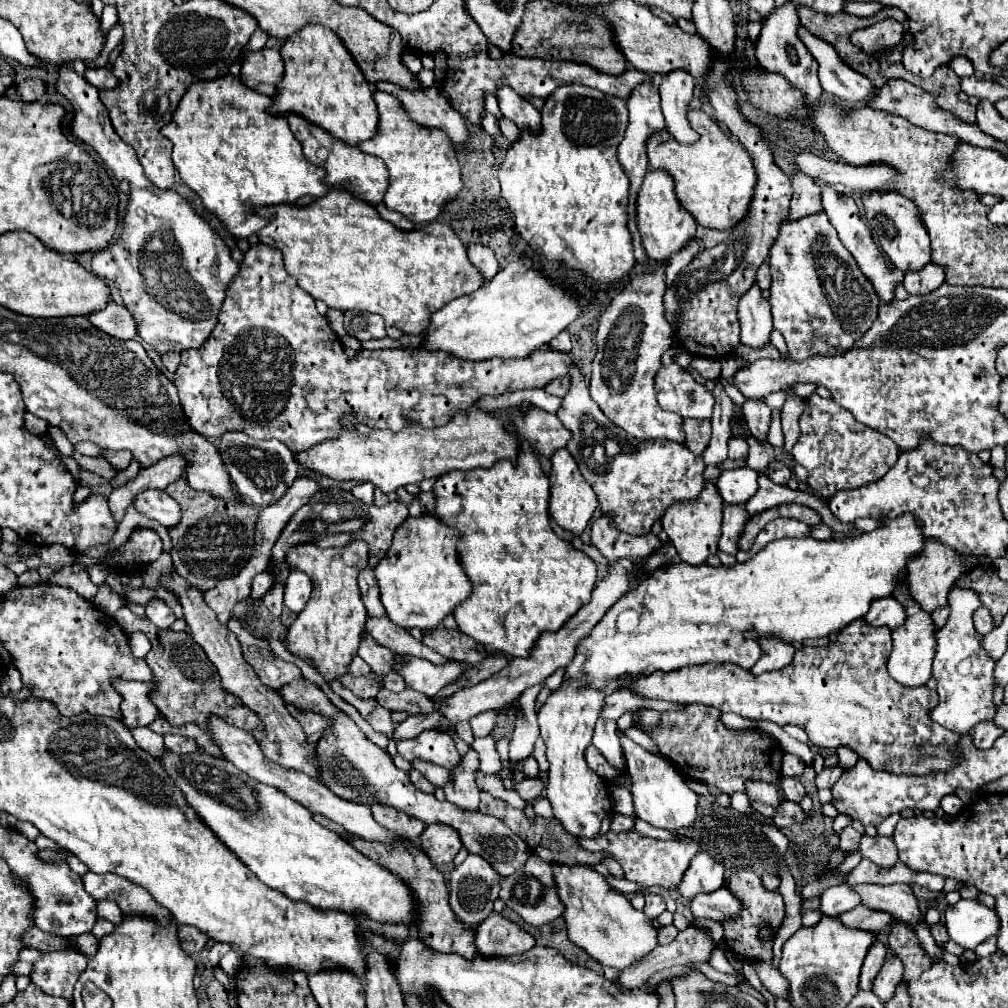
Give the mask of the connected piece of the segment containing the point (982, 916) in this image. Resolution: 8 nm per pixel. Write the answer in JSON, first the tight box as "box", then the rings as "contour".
{"box":[945,900,999,950],"contour":[[[959,900],[949,906],[945,912],[945,926],[949,938],[969,950],[999,930],[995,912],[977,900]]]}

